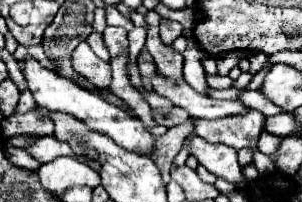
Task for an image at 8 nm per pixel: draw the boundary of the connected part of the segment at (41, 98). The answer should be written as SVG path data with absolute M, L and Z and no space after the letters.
M27 56L27 58L25 58L23 74L25 74L25 78L27 78L29 90L31 90L33 98L35 98L35 102L37 102L37 106L43 106L43 108L47 108L47 110L59 110L59 112L73 114L75 118L81 118L89 128L93 128L93 130L97 130L97 132L103 132L103 134L107 134L109 138L113 138L113 140L117 142L117 146L121 146L121 148L125 148L125 150L133 150L133 152L145 154L145 156L151 154L153 138L151 138L151 134L143 128L143 122L141 122L139 118L131 118L125 110L121 110L121 108L117 108L117 106L105 102L101 96L83 90L79 84L65 80L63 76L59 76L59 74L53 72L53 70L43 68L33 56Z

